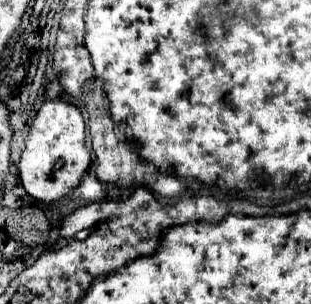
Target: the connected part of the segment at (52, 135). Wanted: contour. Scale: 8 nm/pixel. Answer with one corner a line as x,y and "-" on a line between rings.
64,100
44,102
30,122
26,148
18,164
24,190
34,200
54,202
80,184
88,164
90,152
86,148
86,124
80,108

